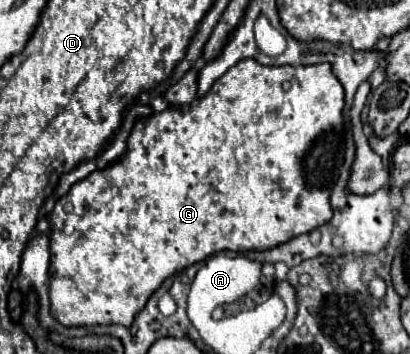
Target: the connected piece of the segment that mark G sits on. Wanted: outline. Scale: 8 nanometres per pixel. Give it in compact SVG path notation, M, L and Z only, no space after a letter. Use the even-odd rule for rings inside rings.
M247 58L247 60L237 62L233 68L229 68L229 70L211 86L211 90L209 90L201 100L197 100L195 104L189 106L189 110L183 110L181 106L169 106L167 110L163 110L163 112L159 112L159 114L151 114L147 120L143 118L143 120L135 122L135 126L133 126L133 130L131 130L131 136L129 136L129 140L127 140L127 150L125 150L125 154L123 154L119 160L115 160L115 162L111 162L109 166L105 166L103 170L95 170L95 172L89 174L85 180L77 182L77 184L69 190L69 194L55 204L55 208L53 208L53 212L51 212L51 236L49 236L49 240L51 240L51 244L49 244L49 248L51 248L51 266L49 266L49 278L51 278L51 286L49 286L51 314L53 314L63 326L97 326L97 324L123 324L123 326L129 326L129 324L133 322L133 316L147 304L149 296L163 284L163 280L169 278L169 276L173 276L173 274L179 274L183 268L187 268L187 266L191 266L191 264L195 264L195 262L201 262L201 260L205 260L207 256L211 256L211 254L215 254L215 252L221 252L221 250L247 252L247 250L273 248L273 246L277 246L277 244L283 244L283 242L299 236L299 234L307 234L307 232L311 232L311 230L327 224L327 222L331 220L331 216L333 216L333 210L331 210L331 204L329 204L331 190L333 190L333 184L337 182L337 176L339 176L339 170L341 170L341 164L343 164L343 158L345 158L345 118L343 118L343 108L345 108L345 90L343 90L343 86L341 86L341 82L337 80L337 76L333 74L329 62L311 64L311 66L263 66L263 64L259 64L257 60ZM65 202L71 202L71 204L73 204L73 210L71 210L69 214L63 214L63 204L65 204Z

